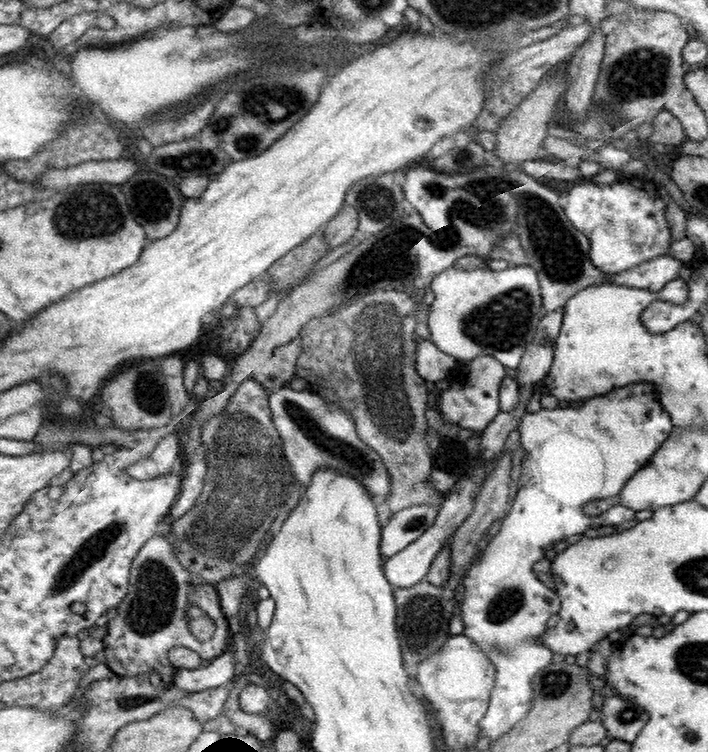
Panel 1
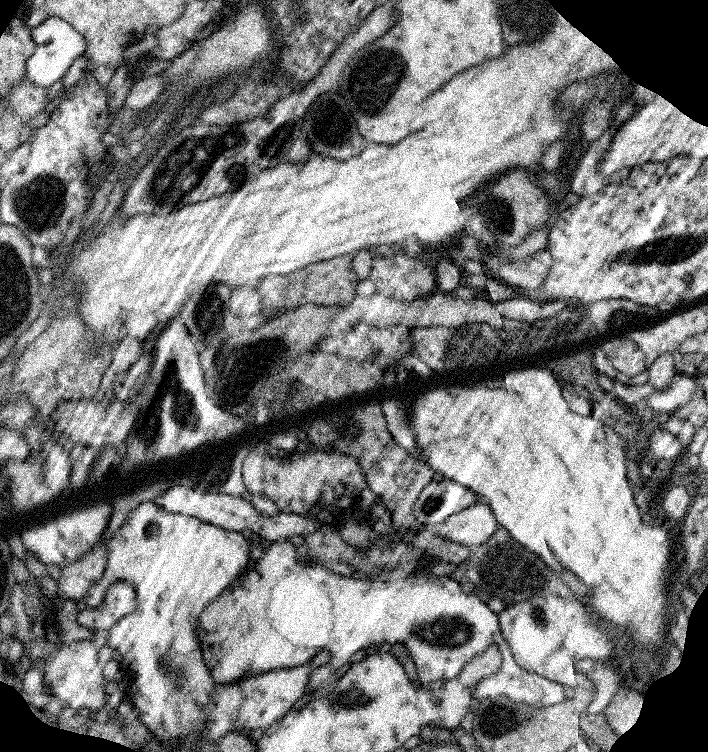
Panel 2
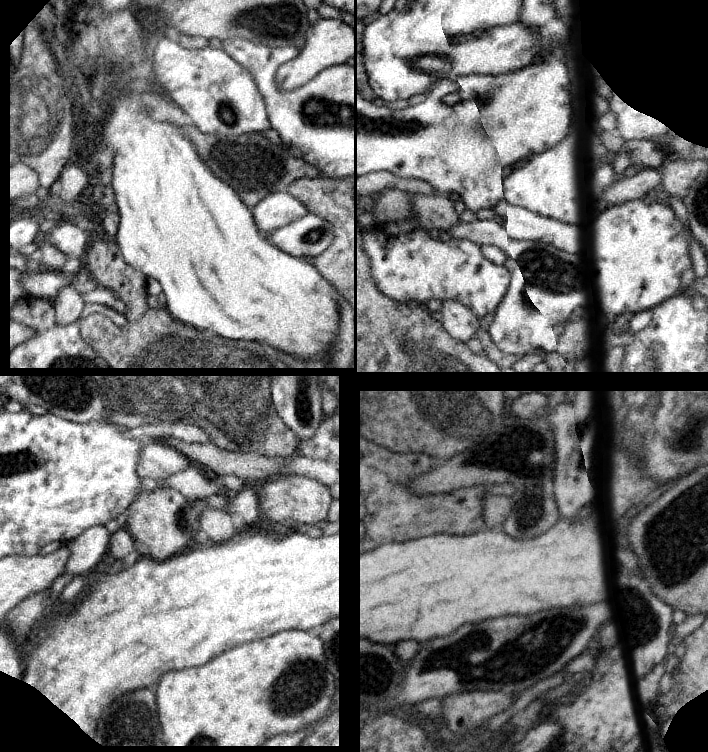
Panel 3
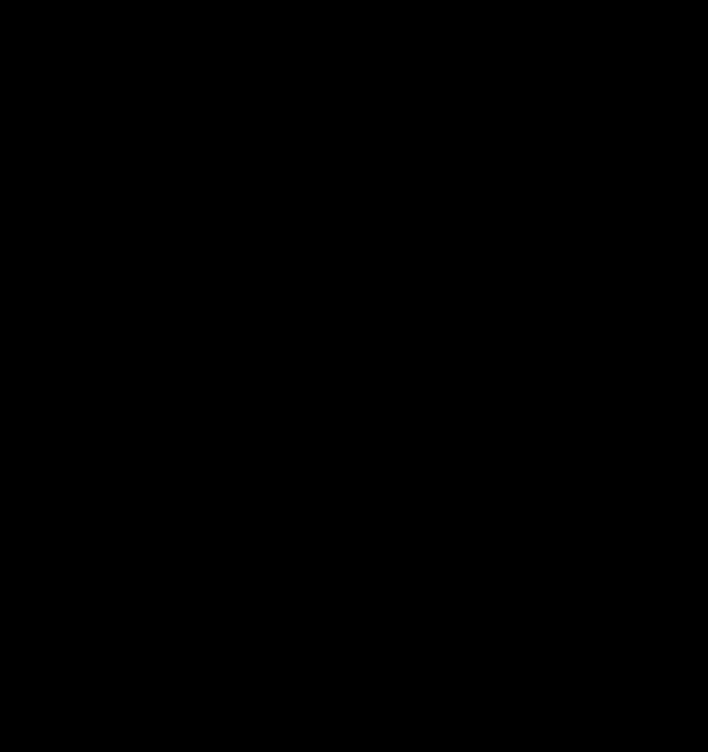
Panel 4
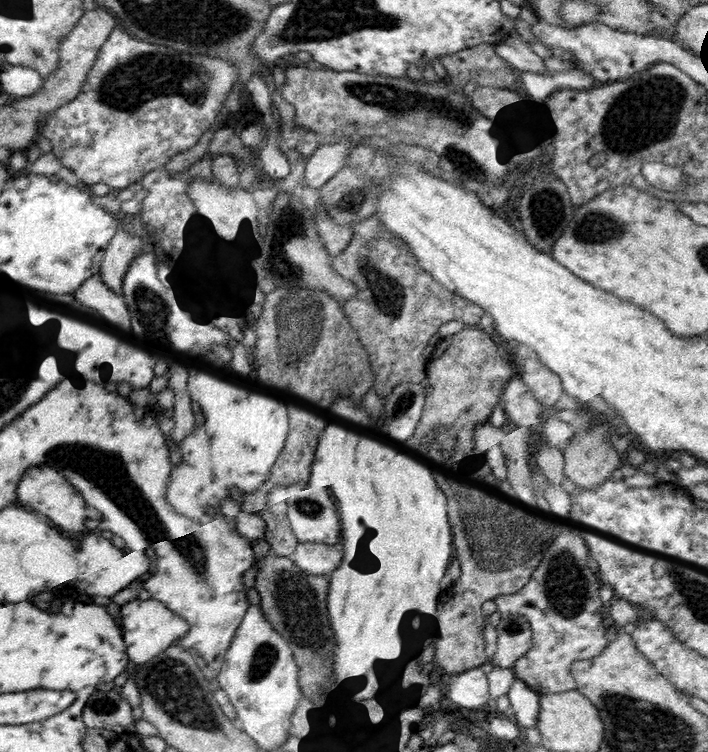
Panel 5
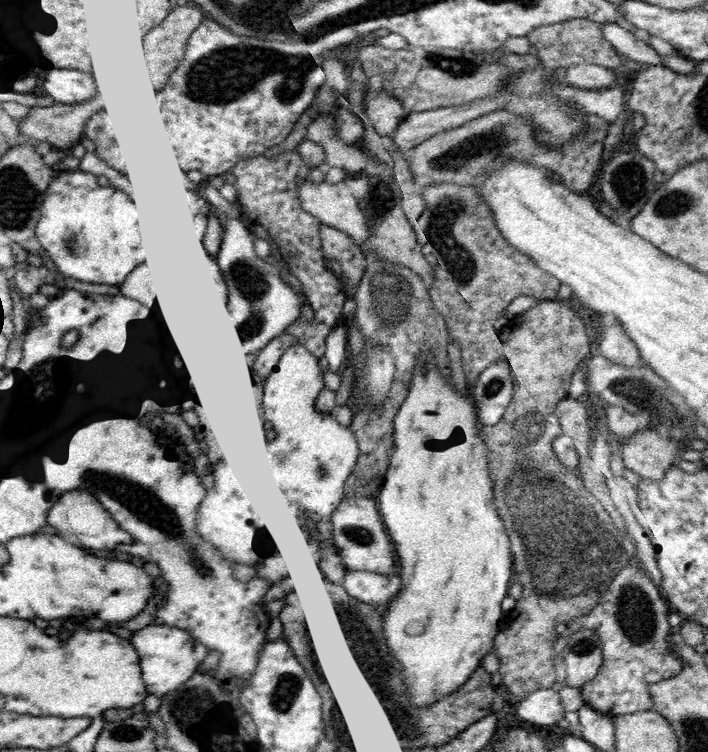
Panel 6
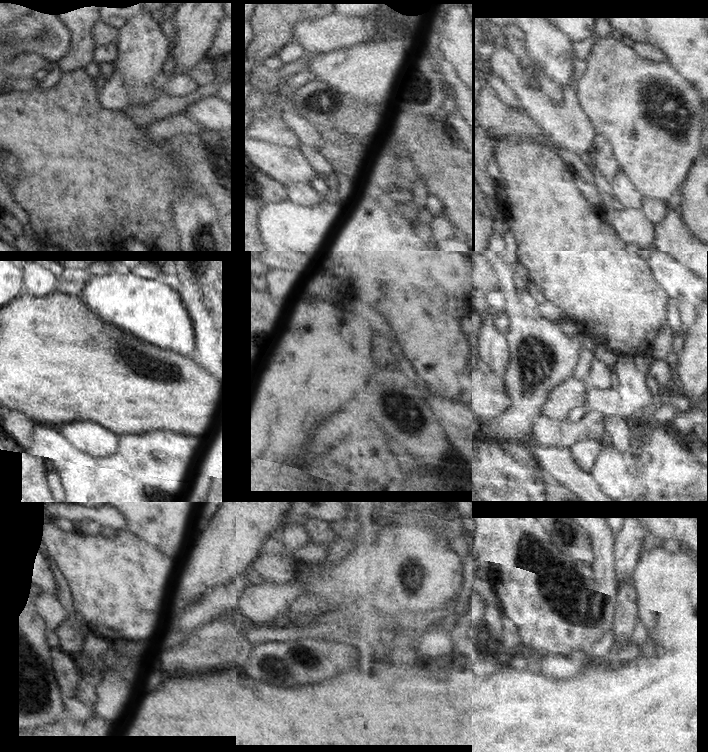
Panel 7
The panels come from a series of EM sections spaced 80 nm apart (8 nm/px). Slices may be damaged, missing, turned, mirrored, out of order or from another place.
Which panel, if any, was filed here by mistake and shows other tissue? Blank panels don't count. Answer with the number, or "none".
7

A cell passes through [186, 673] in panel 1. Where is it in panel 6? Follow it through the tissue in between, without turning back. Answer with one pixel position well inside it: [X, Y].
[599, 729]

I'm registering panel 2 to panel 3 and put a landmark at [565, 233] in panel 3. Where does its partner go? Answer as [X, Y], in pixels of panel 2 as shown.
[184, 505]

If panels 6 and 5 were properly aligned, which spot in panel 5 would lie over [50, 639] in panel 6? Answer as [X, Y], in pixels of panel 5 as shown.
[38, 611]

